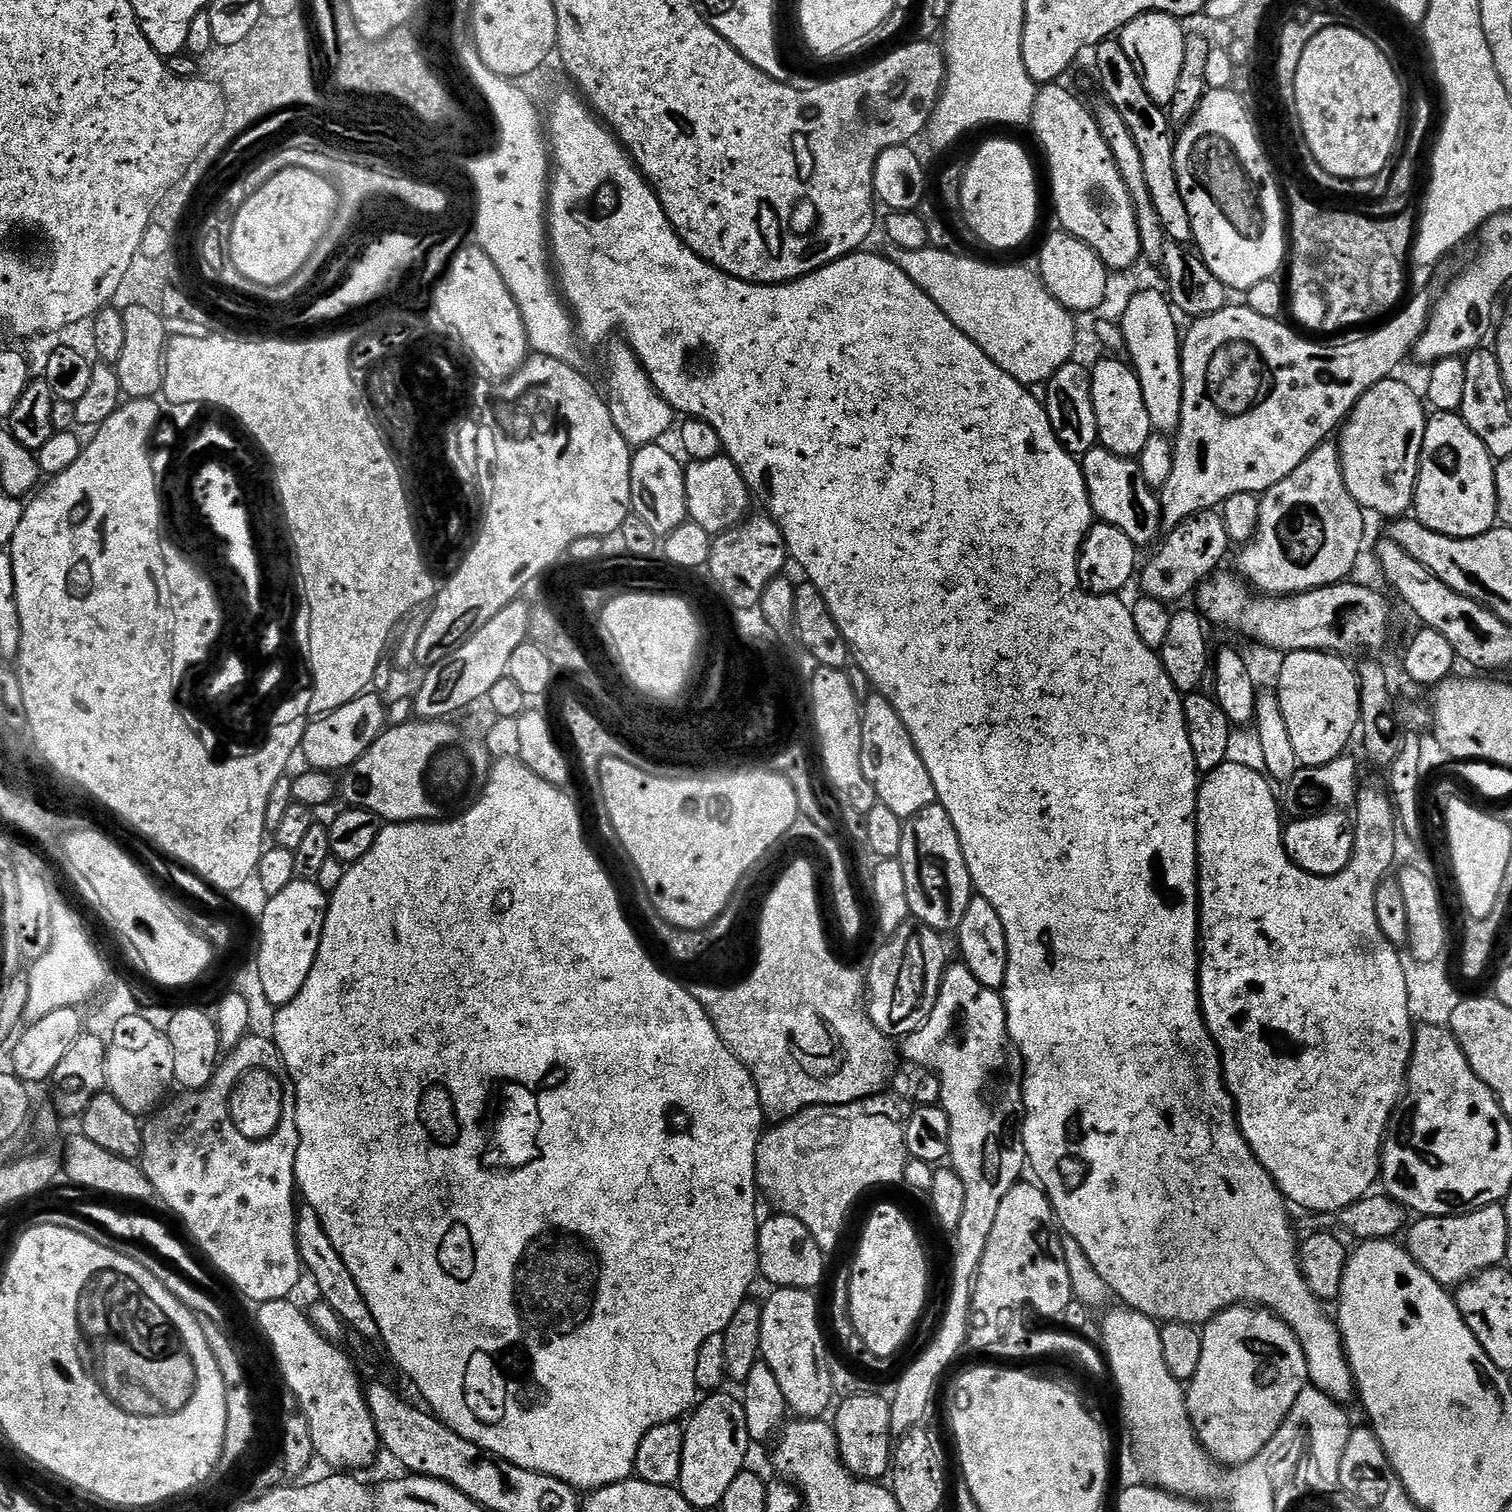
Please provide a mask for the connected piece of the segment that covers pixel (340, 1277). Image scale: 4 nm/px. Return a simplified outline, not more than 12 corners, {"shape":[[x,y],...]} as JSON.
{"shape":[[296,1209],[296,1245],[319,1299],[369,1342],[378,1322],[318,1214]]}

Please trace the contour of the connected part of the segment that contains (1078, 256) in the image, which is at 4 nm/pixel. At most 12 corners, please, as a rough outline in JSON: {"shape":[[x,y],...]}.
{"shape":[[1056,230],[1038,275],[1067,312],[1095,313],[1110,269]]}

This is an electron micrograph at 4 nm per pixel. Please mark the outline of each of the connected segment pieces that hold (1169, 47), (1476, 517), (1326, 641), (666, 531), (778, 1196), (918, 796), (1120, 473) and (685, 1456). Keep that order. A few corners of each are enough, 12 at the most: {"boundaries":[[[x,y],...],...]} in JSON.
{"boundaries":[[[1144,13],[1118,39],[1146,94],[1171,104],[1183,23]],[[1433,411],[1414,516],[1474,538],[1497,523],[1496,464],[1459,412]],[[1217,570],[1194,593],[1209,625],[1279,654],[1380,648],[1390,608],[1341,582],[1257,594]],[[657,442],[630,466],[631,513],[657,538],[688,520],[685,465]],[[888,1095],[767,1129],[756,1186],[826,1254],[867,1188],[899,1185],[906,1112]],[[879,694],[863,701],[862,774],[900,820],[937,803],[930,770]],[[1097,446],[1082,467],[1092,514],[1144,546],[1160,497],[1135,459]],[[705,1395],[683,1425],[678,1487],[719,1509],[745,1471],[743,1399]]]}

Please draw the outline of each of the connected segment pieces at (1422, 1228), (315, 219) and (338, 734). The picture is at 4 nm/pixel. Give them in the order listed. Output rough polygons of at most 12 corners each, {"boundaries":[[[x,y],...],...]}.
{"boundaries":[[[1503,1203],[1420,1216],[1414,1262],[1449,1290],[1505,1263]],[[287,168],[235,209],[233,266],[267,288],[298,274],[337,187]],[[365,694],[317,716],[300,752],[340,774],[386,727],[386,704]]]}

